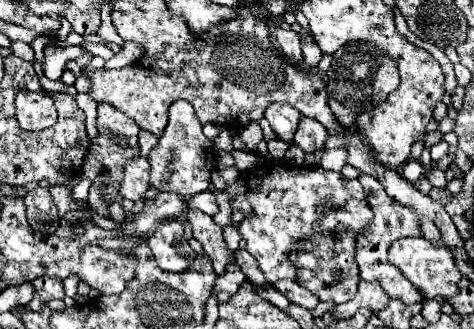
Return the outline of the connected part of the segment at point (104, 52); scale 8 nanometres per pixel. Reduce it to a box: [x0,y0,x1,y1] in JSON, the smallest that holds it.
[81,42,114,60]

